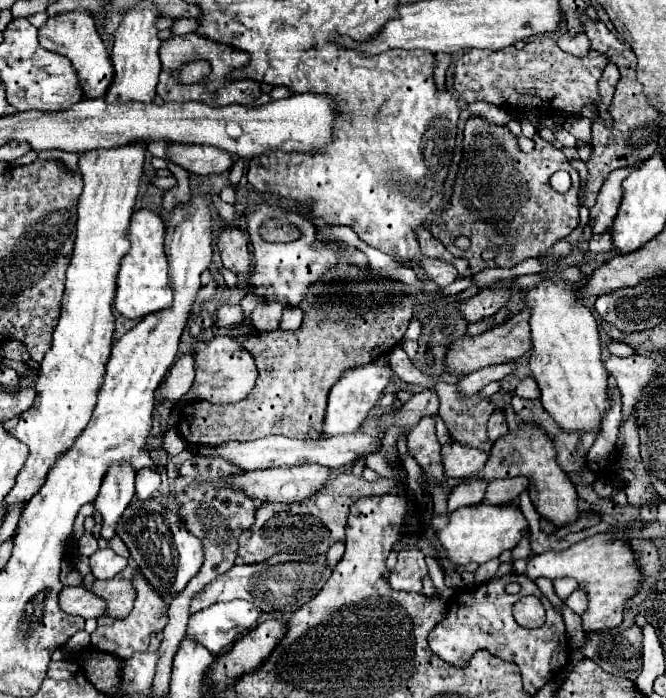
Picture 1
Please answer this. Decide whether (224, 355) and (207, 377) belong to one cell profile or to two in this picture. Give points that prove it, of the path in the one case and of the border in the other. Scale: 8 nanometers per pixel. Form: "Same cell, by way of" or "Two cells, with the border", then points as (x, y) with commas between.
Same cell, by way of (221, 376)

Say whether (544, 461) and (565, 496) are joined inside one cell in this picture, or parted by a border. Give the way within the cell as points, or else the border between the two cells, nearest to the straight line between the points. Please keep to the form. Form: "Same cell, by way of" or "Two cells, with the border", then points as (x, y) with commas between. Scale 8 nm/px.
Same cell, by way of (556, 476)

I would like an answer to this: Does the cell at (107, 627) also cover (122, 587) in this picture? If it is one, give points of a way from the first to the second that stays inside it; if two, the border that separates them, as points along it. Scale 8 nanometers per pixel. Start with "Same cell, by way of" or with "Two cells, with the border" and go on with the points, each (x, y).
Two cells, with the border (104, 615), (114, 619), (128, 617), (136, 597), (133, 577), (138, 572)

